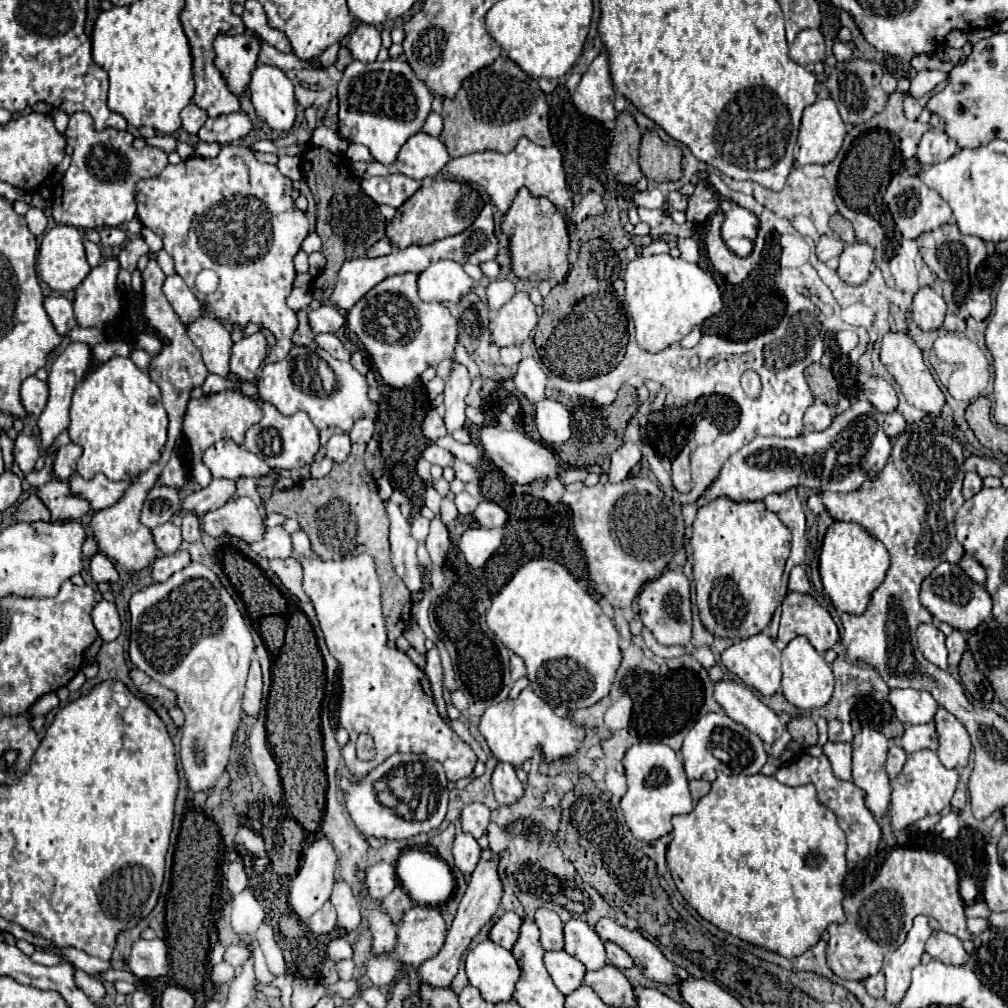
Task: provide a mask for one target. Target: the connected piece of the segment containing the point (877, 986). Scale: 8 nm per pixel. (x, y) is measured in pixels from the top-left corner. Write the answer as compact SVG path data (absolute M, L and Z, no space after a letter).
M878 973L878 975L874 975L874 977L868 977L864 983L866 983L866 991L868 991L872 997L884 997L884 991L886 991L884 973Z

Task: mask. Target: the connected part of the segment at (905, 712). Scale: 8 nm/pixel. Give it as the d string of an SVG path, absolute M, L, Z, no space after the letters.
M892 689L886 697L902 723L928 723L934 719L938 703L928 691Z

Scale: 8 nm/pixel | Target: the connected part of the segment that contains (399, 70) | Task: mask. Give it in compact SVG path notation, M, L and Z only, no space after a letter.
M386 59L384 63L360 63L352 61L342 81L338 83L338 127L342 139L348 143L360 143L370 149L374 161L392 165L400 147L422 129L424 119L430 113L432 93L412 73L406 61Z

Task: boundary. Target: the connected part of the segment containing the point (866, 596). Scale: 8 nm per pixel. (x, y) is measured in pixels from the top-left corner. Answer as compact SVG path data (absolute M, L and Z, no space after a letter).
M834 521L826 529L820 551L820 577L826 595L840 613L860 615L868 607L874 589L884 581L888 563L886 547L858 523Z

